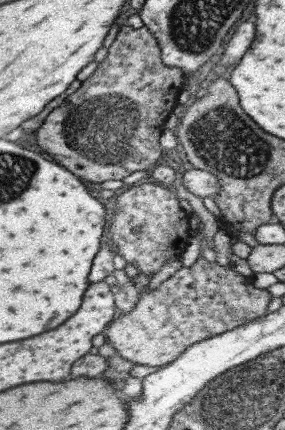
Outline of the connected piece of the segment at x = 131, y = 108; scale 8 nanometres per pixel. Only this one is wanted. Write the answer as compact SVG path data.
M128 25L122 26L118 29L115 39L107 48L105 58L97 64L92 75L82 81L81 85L70 95L70 97L43 119L43 123L31 136L32 142L38 143L38 147L40 147L38 150L44 149L48 155L54 157L56 163L60 163L62 167L66 167L70 173L74 173L76 177L82 177L82 179L86 179L86 181L92 183L102 183L102 181L108 181L108 179L121 180L123 177L126 177L126 175L130 175L133 171L149 171L156 163L161 162L162 146L158 143L159 136L165 129L163 126L165 125L166 119L172 113L173 108L178 104L177 96L182 90L182 77L183 73L180 69L162 65L161 51L159 50L157 41L146 27L142 26L138 29L133 29Z

